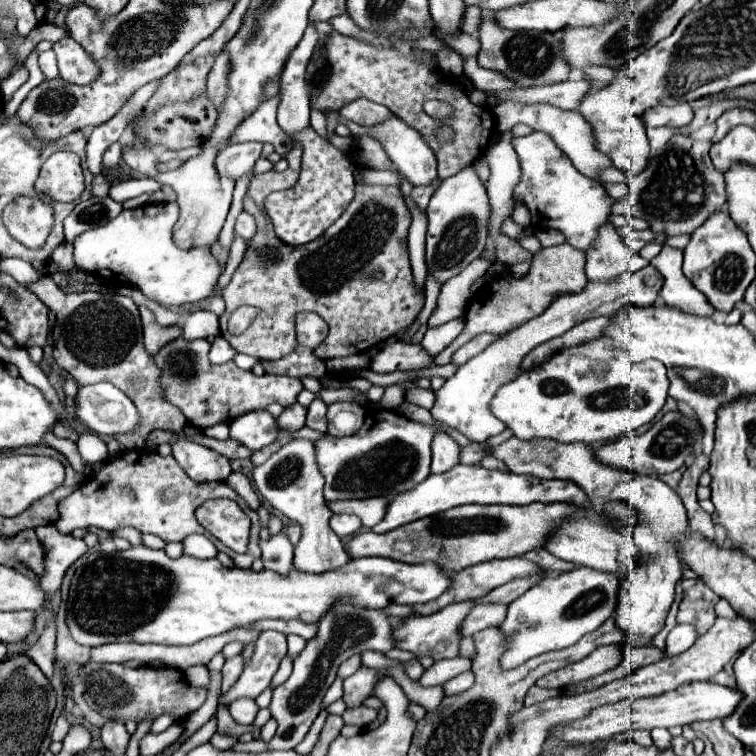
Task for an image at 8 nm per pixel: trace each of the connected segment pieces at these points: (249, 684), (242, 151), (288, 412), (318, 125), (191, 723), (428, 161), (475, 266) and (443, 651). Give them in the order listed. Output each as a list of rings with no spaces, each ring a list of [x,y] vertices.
[[[274,630],[263,631],[254,642],[252,660],[246,664],[238,682],[220,696],[220,704],[230,706],[236,698],[256,698],[276,674],[282,658],[286,656],[286,636]]]
[[[260,142],[226,146],[224,152],[220,152],[220,156],[216,156],[216,170],[220,172],[220,176],[228,176],[232,180],[238,180],[240,176],[252,172],[260,154],[262,154]]]
[[[298,402],[290,404],[288,408],[284,408],[284,412],[278,416],[278,424],[280,424],[284,430],[290,430],[290,432],[302,428],[304,422],[306,422],[306,408],[300,406]]]
[[[312,109],[310,112],[310,124],[322,137],[327,138],[326,116],[321,110]]]
[[[210,672],[210,686],[208,686],[206,704],[184,722],[184,732],[182,732],[180,738],[192,736],[200,726],[204,726],[204,724],[216,714],[218,696],[220,696],[220,686],[222,686],[222,674],[220,674],[220,672]]]
[[[394,116],[392,120],[386,120],[384,124],[376,126],[376,128],[362,128],[362,126],[356,126],[354,122],[348,122],[348,120],[342,120],[342,124],[348,126],[348,130],[352,134],[368,134],[372,138],[376,138],[384,150],[388,152],[388,156],[392,158],[394,166],[398,168],[398,172],[412,184],[412,186],[428,186],[432,184],[438,174],[436,174],[436,156],[434,152],[428,148],[428,144],[422,140],[422,136],[412,130],[404,120],[400,120],[398,116]]]
[[[478,258],[462,274],[458,274],[452,280],[444,282],[442,292],[438,296],[438,306],[432,312],[430,320],[428,320],[428,328],[434,328],[434,326],[440,326],[440,324],[446,324],[446,322],[450,322],[454,318],[464,316],[468,300],[472,298],[470,288],[478,278],[482,278],[486,274],[488,266],[490,264],[486,260]]]
[[[466,600],[466,602],[450,604],[450,606],[442,608],[436,614],[430,614],[430,616],[410,616],[406,620],[400,620],[394,626],[396,648],[410,651],[417,657],[430,656],[434,660],[458,656],[458,642],[460,642],[460,632],[458,630],[460,630],[462,620],[466,618],[466,614],[472,608],[474,608],[474,602],[472,600]]]

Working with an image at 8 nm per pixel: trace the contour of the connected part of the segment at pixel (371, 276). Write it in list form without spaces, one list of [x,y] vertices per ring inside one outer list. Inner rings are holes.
[[[294,144],[294,148],[286,154],[288,170],[256,174],[250,180],[248,192],[244,196],[244,210],[254,216],[258,230],[256,230],[256,236],[252,236],[252,240],[248,242],[244,258],[242,258],[240,266],[236,268],[230,284],[222,290],[224,302],[226,302],[226,312],[224,312],[224,316],[220,316],[222,336],[232,344],[232,348],[236,352],[250,354],[258,360],[278,360],[296,348],[294,316],[300,310],[316,312],[328,322],[328,326],[330,326],[328,338],[316,348],[316,356],[322,360],[332,360],[332,358],[344,358],[344,356],[366,352],[368,348],[384,342],[386,338],[396,336],[398,332],[406,330],[420,314],[420,310],[424,306],[424,298],[426,298],[424,292],[418,292],[418,288],[414,284],[414,274],[412,274],[408,244],[406,244],[408,228],[412,224],[412,214],[404,202],[400,188],[356,184],[356,196],[350,202],[350,206],[336,220],[336,224],[332,224],[314,242],[310,242],[306,246],[288,246],[282,240],[278,240],[278,236],[274,234],[274,228],[272,228],[272,220],[264,212],[262,200],[270,192],[288,190],[298,182],[300,160],[302,160],[300,156],[302,156],[302,150],[298,144]],[[246,304],[260,308],[262,316],[258,316],[244,334],[234,336],[226,328],[228,318],[236,308],[246,306]]]

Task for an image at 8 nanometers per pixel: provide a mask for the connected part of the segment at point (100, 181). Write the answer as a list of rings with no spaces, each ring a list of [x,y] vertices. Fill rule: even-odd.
[[[102,174],[94,176],[94,180],[92,180],[92,196],[104,198],[104,196],[108,196],[108,190],[110,190],[110,182],[106,180],[106,176],[102,176]]]

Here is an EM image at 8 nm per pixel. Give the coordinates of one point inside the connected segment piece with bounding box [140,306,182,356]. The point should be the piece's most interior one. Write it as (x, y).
(155, 336)

